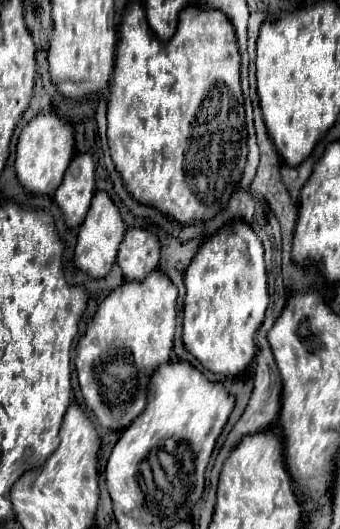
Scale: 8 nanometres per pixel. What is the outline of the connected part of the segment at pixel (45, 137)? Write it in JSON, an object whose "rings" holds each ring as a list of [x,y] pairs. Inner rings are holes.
{"rings":[[[54,111],[36,115],[20,133],[18,145],[16,145],[16,177],[18,183],[36,195],[54,195],[58,185],[62,183],[64,171],[72,161],[74,153],[74,133],[72,125],[64,123]]]}

